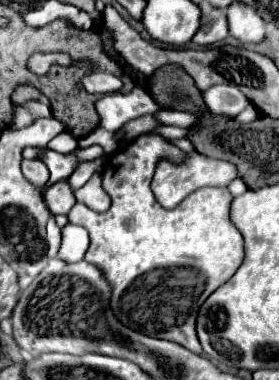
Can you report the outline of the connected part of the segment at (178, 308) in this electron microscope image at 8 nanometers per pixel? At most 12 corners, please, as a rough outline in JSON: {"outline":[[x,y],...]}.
{"outline":[[143,134],[105,160],[107,212],[75,204],[85,260],[129,328],[203,354],[201,304],[243,262],[227,188],[173,210],[185,153]]}

